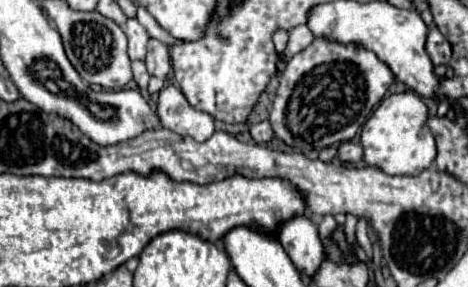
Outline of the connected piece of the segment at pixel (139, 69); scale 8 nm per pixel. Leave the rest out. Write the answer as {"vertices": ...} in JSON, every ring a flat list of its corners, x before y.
{"vertices":[[133,61,131,69,133,69,133,79,135,79,135,83,137,83,139,89,145,93,145,91,147,91,147,83,149,83,149,73,147,73,145,63,143,63,143,61]]}

